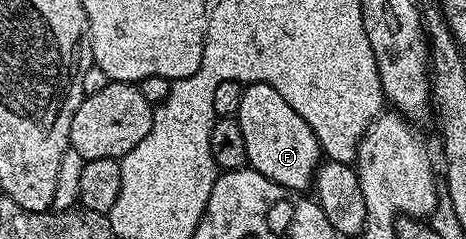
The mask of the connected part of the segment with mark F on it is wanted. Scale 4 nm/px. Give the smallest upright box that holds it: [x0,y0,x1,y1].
[237,81,321,191]

